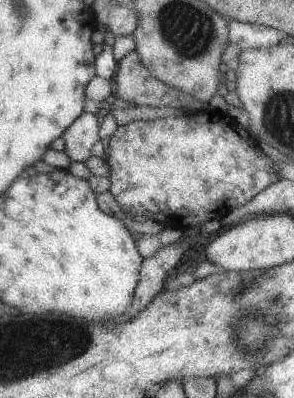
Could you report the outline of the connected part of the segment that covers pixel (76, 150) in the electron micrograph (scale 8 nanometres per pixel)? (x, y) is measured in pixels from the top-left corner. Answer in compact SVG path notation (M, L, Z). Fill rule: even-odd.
M84 111L69 128L64 130L60 137L66 145L63 152L70 161L84 163L92 155L93 145L100 140L98 137L100 121L101 116Z

